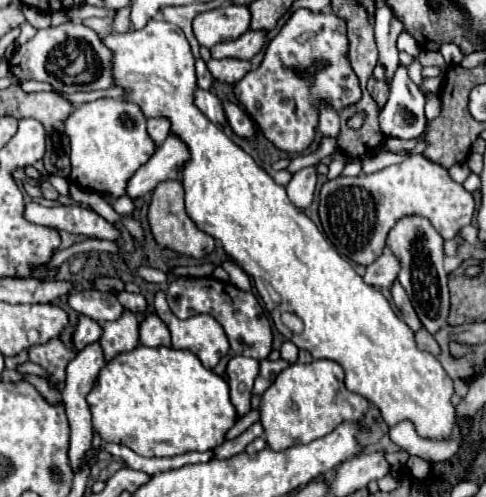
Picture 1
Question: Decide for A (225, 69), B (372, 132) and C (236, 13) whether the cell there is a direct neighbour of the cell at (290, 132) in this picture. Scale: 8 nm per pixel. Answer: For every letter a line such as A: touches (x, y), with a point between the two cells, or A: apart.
A: touches (241, 79)
B: touches (357, 103)
C: apart

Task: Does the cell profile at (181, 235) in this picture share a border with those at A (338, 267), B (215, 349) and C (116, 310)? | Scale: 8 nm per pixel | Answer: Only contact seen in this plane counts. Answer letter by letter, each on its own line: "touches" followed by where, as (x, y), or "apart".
A: touches (189, 216)
B: apart
C: apart

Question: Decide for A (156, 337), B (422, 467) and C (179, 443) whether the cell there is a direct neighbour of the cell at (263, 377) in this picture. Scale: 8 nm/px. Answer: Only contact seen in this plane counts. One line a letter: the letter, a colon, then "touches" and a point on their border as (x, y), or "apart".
A: apart
B: apart
C: apart

